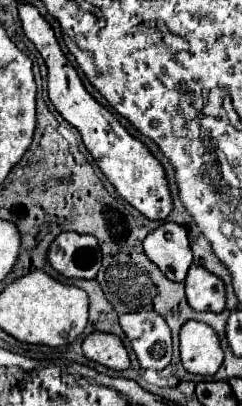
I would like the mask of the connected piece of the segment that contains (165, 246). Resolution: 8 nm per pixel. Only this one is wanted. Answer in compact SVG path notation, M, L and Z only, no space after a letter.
M164 223L144 239L144 253L172 281L184 281L192 265L188 233L182 225Z

